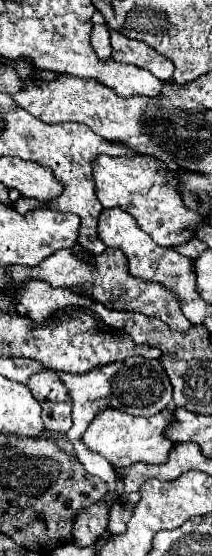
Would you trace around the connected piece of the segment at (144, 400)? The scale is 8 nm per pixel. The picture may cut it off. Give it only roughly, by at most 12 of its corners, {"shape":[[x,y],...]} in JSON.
{"shape":[[139,356],[85,376],[73,398],[67,438],[85,470],[115,490],[113,466],[81,442],[105,408],[153,416],[173,400],[159,360]]}

